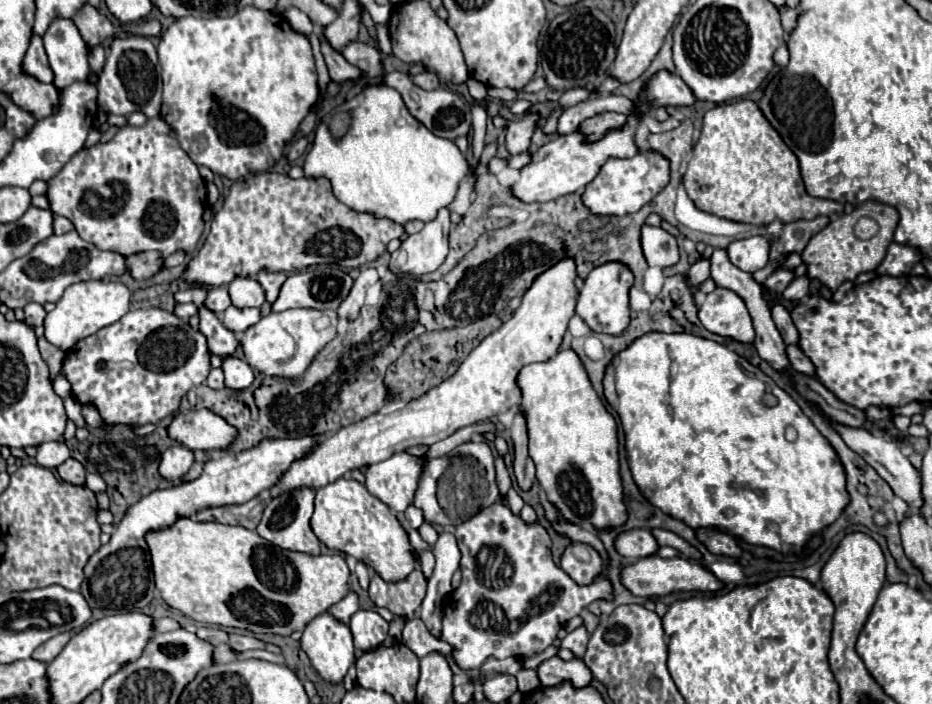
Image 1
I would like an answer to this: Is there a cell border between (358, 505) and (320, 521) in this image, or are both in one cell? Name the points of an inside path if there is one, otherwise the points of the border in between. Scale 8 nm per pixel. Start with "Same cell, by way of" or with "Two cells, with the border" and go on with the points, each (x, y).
Same cell, by way of (336, 519), (328, 525)

